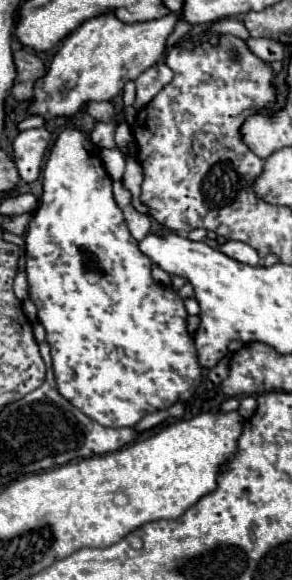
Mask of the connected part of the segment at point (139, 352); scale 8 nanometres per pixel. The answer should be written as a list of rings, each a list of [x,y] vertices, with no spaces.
[[[64,129],[58,135],[42,173],[44,193],[40,197],[40,207],[34,213],[34,219],[30,221],[26,231],[26,273],[28,273],[28,285],[30,285],[30,299],[38,309],[38,321],[46,329],[46,341],[52,351],[52,365],[54,365],[58,393],[62,393],[62,397],[66,397],[76,409],[80,409],[84,415],[88,415],[90,419],[98,421],[104,427],[134,427],[148,413],[164,411],[176,403],[188,401],[194,395],[196,387],[202,383],[202,367],[198,365],[194,337],[188,333],[188,327],[186,327],[188,313],[184,309],[184,301],[174,289],[162,287],[152,279],[152,269],[150,269],[152,261],[138,249],[138,241],[130,235],[122,209],[118,207],[112,195],[112,179],[104,171],[104,165],[98,153],[100,149],[94,147],[94,143],[76,129]]]

